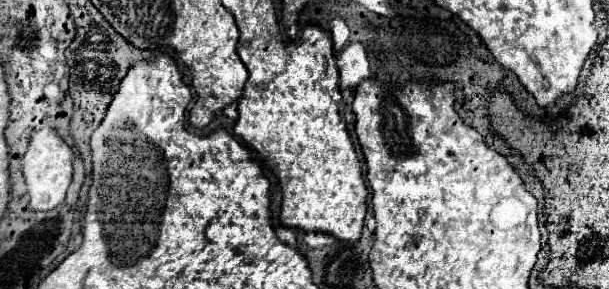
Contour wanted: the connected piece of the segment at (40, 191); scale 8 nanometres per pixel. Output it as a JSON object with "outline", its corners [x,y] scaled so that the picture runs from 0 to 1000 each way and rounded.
{"outline":[[[85,446],[62,453],[53,474],[49,509],[36,550],[36,599],[49,675],[49,716],[56,730],[82,730],[95,716],[105,696],[112,640],[118,626],[118,509],[112,509]]]}

